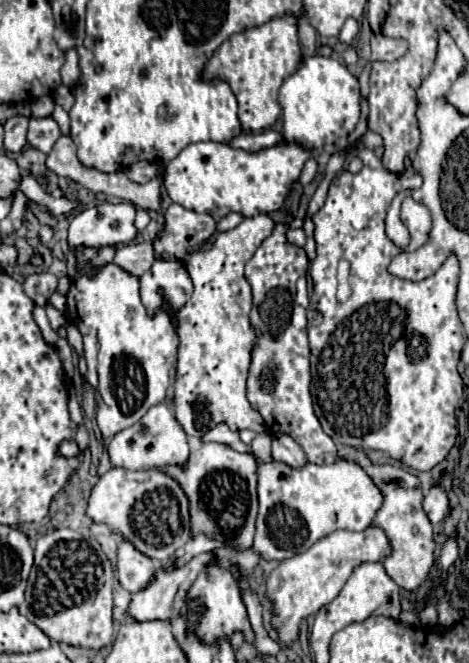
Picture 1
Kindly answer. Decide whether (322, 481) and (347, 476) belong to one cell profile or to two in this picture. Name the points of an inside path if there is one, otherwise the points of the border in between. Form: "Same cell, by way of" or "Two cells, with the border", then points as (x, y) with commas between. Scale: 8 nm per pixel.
Same cell, by way of (335, 477)

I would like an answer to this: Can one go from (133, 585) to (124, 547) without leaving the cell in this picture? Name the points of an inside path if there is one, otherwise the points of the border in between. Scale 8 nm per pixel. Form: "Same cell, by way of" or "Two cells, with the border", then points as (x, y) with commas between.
Same cell, by way of (134, 564)

